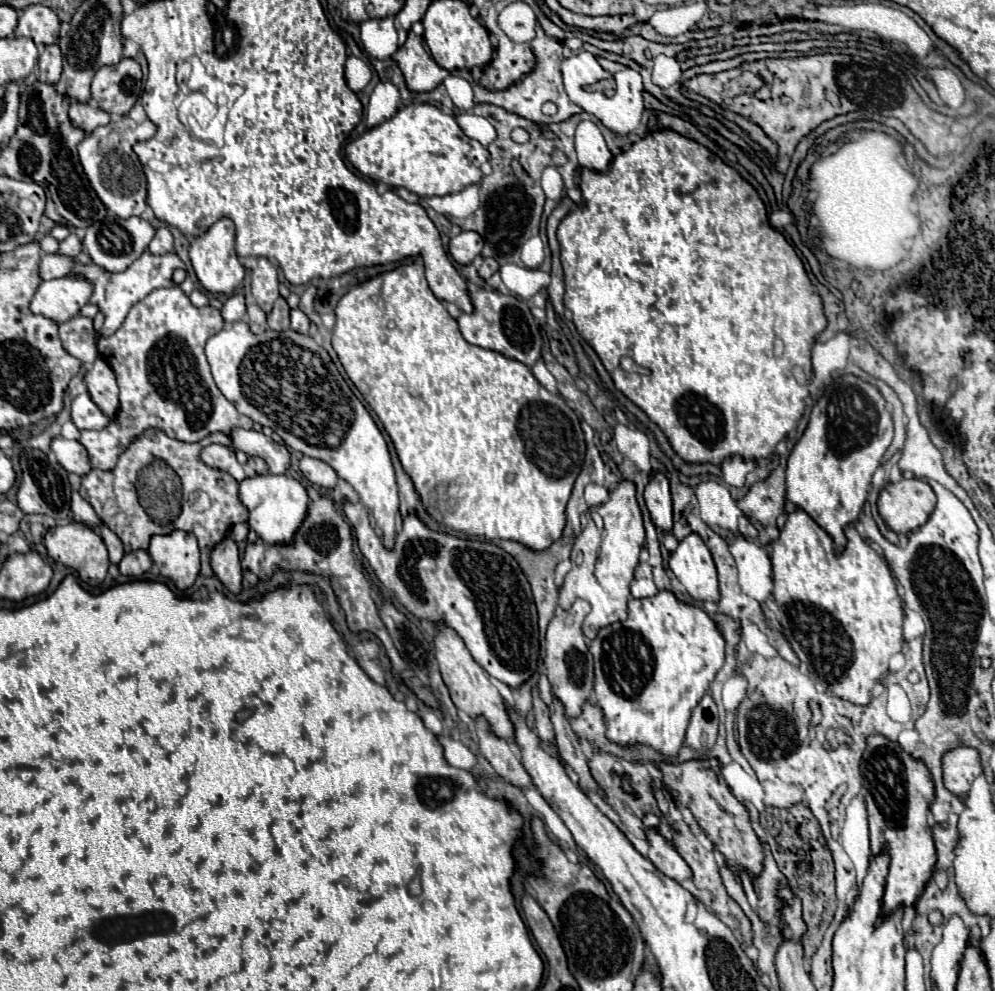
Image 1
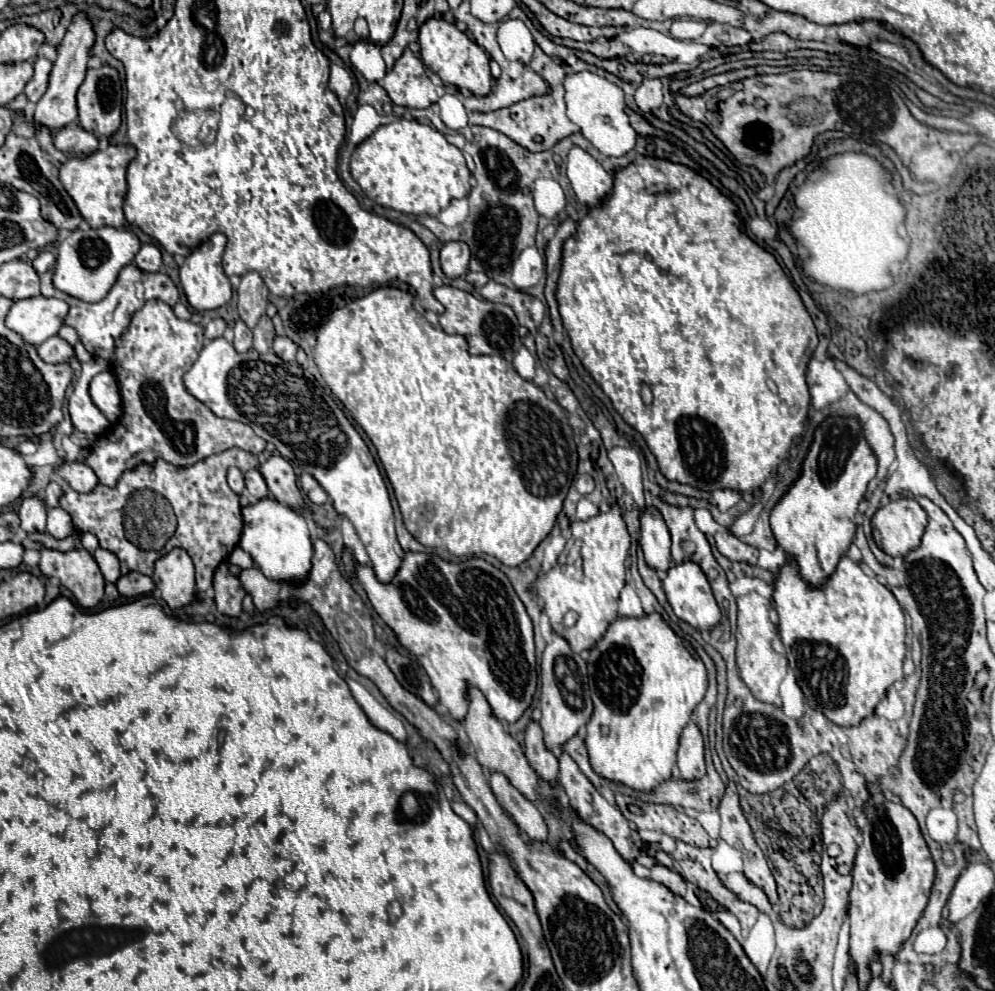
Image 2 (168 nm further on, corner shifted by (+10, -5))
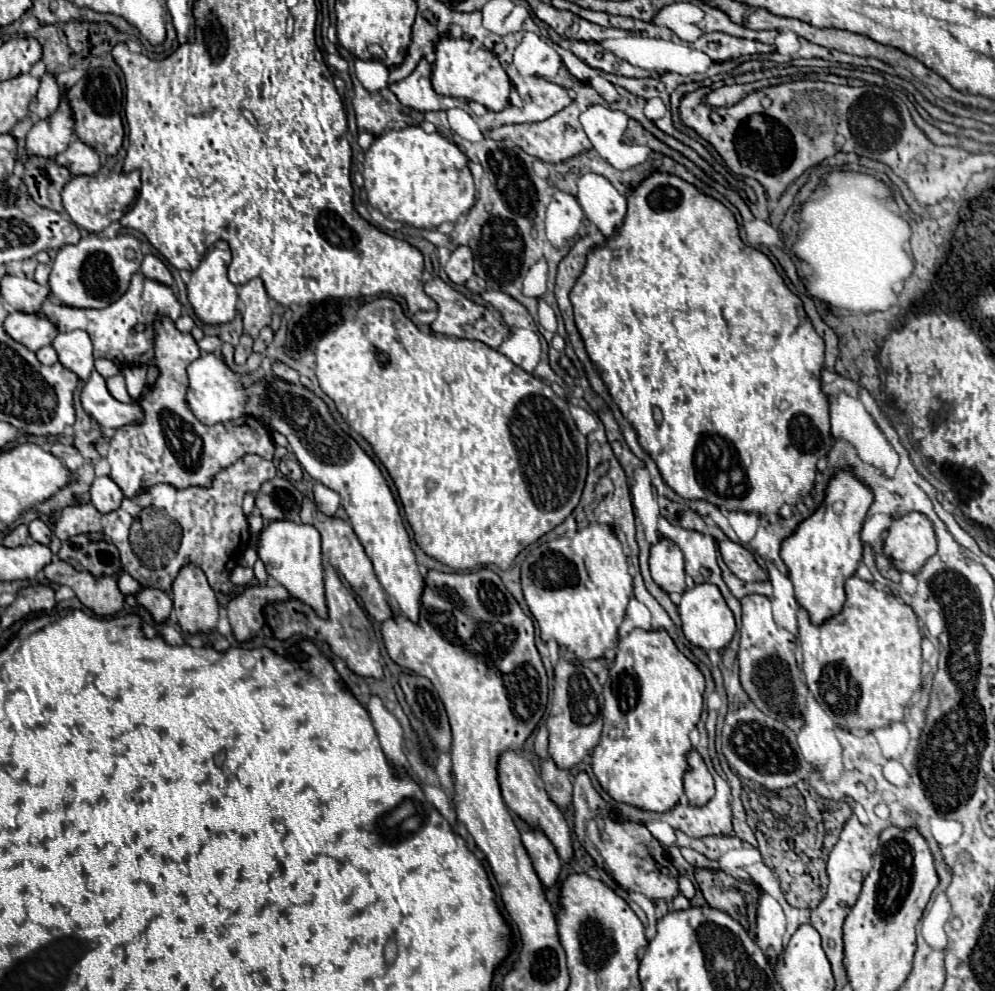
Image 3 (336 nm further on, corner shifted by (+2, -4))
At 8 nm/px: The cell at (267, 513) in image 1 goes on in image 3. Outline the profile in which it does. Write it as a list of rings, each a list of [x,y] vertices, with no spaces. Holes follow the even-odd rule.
[[[273,520],[249,542],[259,558],[263,560],[267,574],[283,584],[293,598],[307,602],[319,616],[327,616],[325,594],[323,594],[323,564],[321,564],[321,536],[311,524],[291,522],[291,520]]]

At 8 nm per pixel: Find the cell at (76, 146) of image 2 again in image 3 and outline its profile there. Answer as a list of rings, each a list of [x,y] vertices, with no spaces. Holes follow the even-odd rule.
[[[73,138],[71,144],[61,154],[55,156],[55,160],[61,166],[67,166],[71,174],[95,174],[101,168],[97,150],[81,142],[79,138]]]

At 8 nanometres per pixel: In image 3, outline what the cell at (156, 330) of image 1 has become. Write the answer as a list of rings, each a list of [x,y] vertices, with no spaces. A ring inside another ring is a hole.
[[[157,314],[153,320],[155,346],[153,366],[159,368],[157,380],[141,396],[145,426],[131,422],[119,428],[109,444],[107,460],[111,466],[111,480],[123,490],[125,498],[133,498],[139,488],[147,488],[159,482],[173,486],[209,486],[215,472],[231,466],[243,454],[259,454],[263,458],[275,456],[275,442],[259,420],[247,424],[245,420],[205,426],[197,420],[187,404],[187,366],[201,356],[199,344],[193,334],[179,332],[175,322]]]

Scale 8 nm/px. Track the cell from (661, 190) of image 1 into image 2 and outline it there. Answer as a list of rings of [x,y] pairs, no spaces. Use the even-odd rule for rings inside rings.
[[[639,155],[635,163],[615,173],[615,185],[611,195],[605,199],[601,207],[587,211],[585,219],[579,221],[577,225],[577,233],[565,243],[563,265],[557,283],[557,303],[565,331],[571,337],[575,355],[581,359],[583,367],[603,389],[603,393],[611,399],[615,411],[625,419],[625,423],[629,423],[633,429],[637,429],[643,435],[649,451],[657,459],[659,471],[665,475],[667,481],[685,483],[709,493],[717,489],[753,493],[755,487],[761,487],[787,459],[793,439],[801,437],[811,405],[805,371],[817,347],[815,325],[799,293],[793,289],[793,285],[789,283],[787,275],[783,273],[775,257],[763,247],[759,247],[741,229],[741,221],[737,217],[737,205],[729,197],[725,197],[717,187],[713,187],[707,179],[693,173],[685,165]],[[627,251],[635,253],[633,255],[635,259],[631,263],[625,263],[621,257]],[[643,383],[647,383],[653,391],[651,405],[645,405],[641,401]]]

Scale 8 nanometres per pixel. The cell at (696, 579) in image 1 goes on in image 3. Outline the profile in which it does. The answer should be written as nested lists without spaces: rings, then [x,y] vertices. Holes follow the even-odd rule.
[[[703,582],[703,584],[695,584],[693,588],[685,590],[679,602],[679,614],[683,620],[683,634],[687,636],[687,640],[699,648],[703,648],[705,652],[709,650],[723,650],[733,634],[735,634],[735,620],[733,620],[733,612],[729,610],[729,606],[725,604],[719,588],[711,582]]]

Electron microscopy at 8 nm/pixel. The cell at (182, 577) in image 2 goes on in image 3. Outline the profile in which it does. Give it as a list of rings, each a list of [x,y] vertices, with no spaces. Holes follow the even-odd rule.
[[[185,564],[179,570],[173,580],[171,598],[177,622],[185,632],[211,632],[217,628],[215,592],[199,566]]]

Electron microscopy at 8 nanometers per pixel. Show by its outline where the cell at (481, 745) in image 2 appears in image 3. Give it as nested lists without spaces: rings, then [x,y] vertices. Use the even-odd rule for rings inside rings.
[[[505,750],[499,756],[499,764],[497,764],[497,772],[499,772],[499,786],[501,786],[501,794],[505,804],[509,806],[509,810],[513,810],[513,814],[521,816],[523,820],[527,820],[529,824],[533,824],[535,828],[543,830],[547,834],[547,838],[553,842],[553,846],[557,848],[559,856],[563,860],[569,860],[573,856],[571,850],[571,836],[569,836],[569,826],[565,822],[565,816],[561,812],[561,808],[549,798],[549,794],[545,792],[543,780],[537,774],[537,770],[533,768],[533,764],[515,750]]]

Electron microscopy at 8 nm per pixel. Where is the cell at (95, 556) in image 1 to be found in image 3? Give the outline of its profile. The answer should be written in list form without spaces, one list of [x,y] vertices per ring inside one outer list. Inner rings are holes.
[[[53,560],[47,564],[45,576],[51,582],[71,586],[81,604],[93,610],[97,616],[111,616],[123,608],[123,594],[119,592],[113,576],[93,576],[91,572],[79,572],[63,560]]]

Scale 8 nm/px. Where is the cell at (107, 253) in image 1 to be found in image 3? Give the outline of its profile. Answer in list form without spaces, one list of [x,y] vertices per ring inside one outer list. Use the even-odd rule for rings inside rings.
[[[89,234],[81,238],[79,244],[63,246],[59,250],[49,276],[49,290],[55,294],[55,298],[59,298],[59,302],[67,302],[67,306],[103,308],[125,294],[129,280],[139,270],[141,262],[143,252],[137,238],[129,234],[117,234],[113,238]]]

